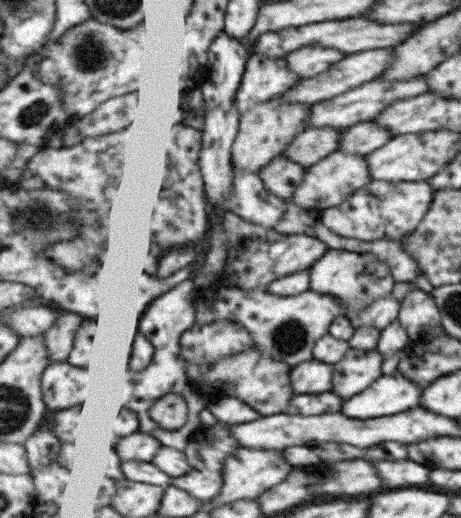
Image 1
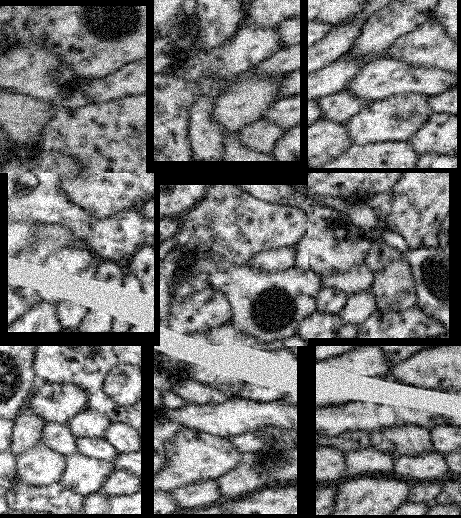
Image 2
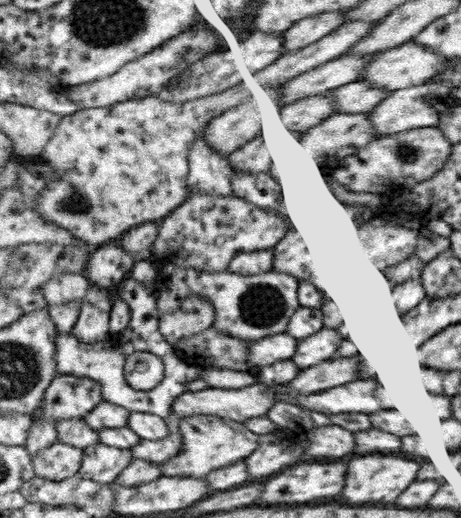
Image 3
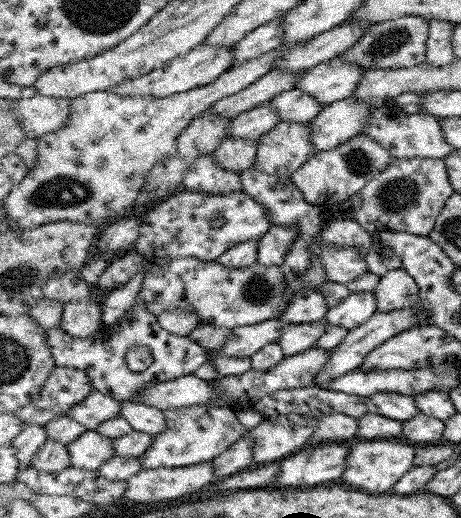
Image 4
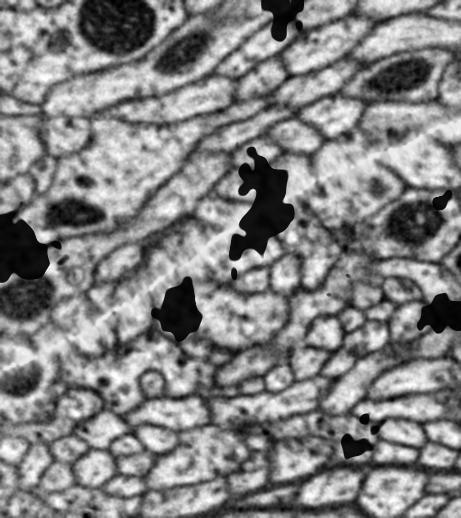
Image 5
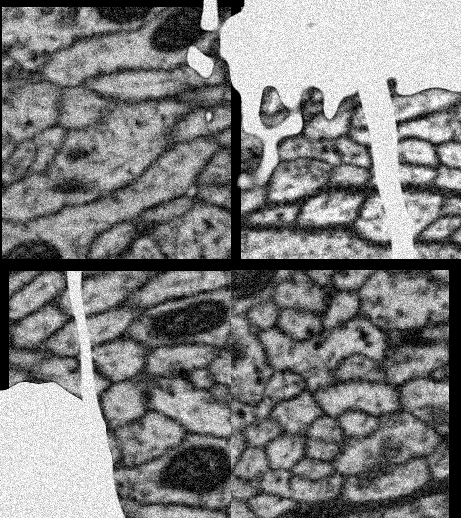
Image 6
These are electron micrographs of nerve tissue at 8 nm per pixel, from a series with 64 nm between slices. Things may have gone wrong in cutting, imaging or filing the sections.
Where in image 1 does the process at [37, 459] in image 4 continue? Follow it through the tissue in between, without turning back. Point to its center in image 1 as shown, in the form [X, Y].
[57, 486]

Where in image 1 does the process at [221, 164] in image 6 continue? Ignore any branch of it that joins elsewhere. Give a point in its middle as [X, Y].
[282, 178]

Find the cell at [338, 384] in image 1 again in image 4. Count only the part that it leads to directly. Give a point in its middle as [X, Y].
[299, 338]

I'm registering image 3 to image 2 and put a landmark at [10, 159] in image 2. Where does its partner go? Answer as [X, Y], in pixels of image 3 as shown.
[13, 165]

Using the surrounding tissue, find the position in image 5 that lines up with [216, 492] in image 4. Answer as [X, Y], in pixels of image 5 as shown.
[224, 512]

